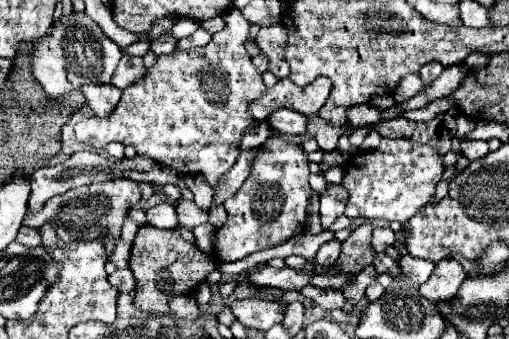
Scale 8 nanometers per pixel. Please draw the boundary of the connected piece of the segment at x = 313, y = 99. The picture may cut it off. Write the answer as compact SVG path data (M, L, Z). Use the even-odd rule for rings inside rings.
M322 76L308 86L296 86L292 80L284 78L268 88L260 98L256 98L248 106L248 112L256 122L264 122L270 112L278 108L290 108L300 114L318 114L330 94L330 88L330 80Z

